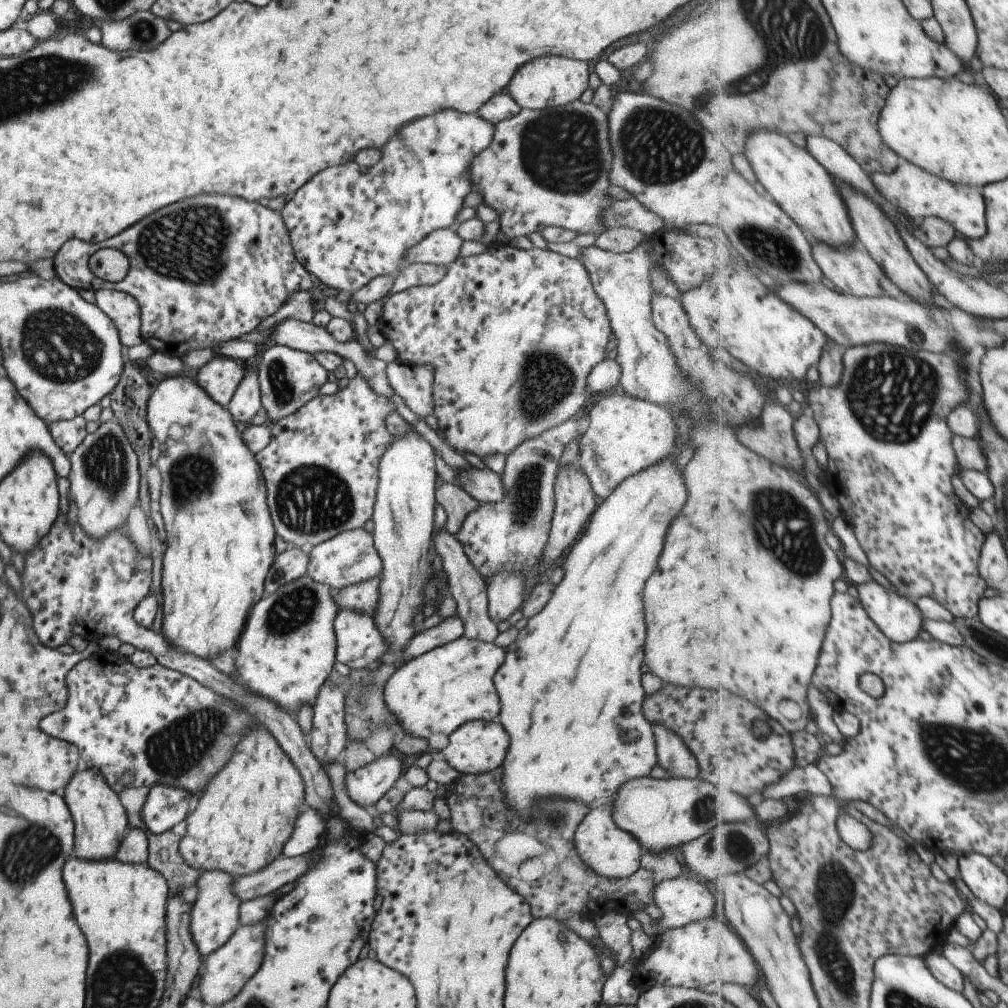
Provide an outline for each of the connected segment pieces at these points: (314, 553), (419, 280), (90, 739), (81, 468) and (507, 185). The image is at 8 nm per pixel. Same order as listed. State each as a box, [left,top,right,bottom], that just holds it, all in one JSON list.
[[306,528,381,590],[389,263,445,295],[39,647,256,795],[67,421,138,540],[469,99,612,238]]

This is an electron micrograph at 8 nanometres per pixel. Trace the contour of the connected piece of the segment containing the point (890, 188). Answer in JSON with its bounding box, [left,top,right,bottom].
[869,159,988,240]

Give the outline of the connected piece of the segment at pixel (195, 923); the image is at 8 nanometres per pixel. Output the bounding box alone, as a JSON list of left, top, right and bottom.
[189,870,240,956]

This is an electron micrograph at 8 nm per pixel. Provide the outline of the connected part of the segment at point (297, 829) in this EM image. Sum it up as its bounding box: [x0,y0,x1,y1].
[281,807,326,857]

